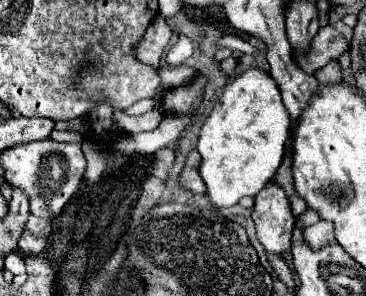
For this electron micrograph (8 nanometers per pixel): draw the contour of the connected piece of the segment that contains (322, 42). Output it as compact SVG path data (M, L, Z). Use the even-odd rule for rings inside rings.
M324 26L312 40L312 48L308 54L298 54L296 62L302 66L304 72L314 74L318 68L326 66L330 60L340 58L344 52L350 50L348 40L336 32L332 26Z

